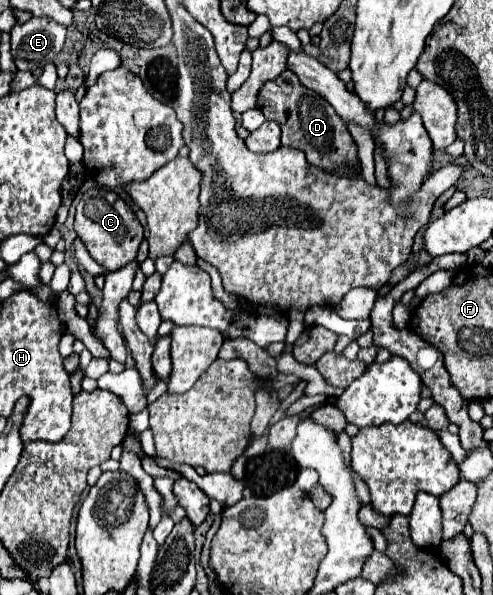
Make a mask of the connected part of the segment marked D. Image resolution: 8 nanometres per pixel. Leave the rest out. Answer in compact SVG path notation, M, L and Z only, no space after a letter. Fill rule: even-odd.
M285 70L273 82L261 88L257 98L257 108L263 112L267 120L275 120L281 126L281 146L303 150L307 160L321 170L337 170L341 166L359 164L357 146L345 126L345 122L333 112L327 100L321 100L317 92L309 92L309 88L301 88L297 76Z

